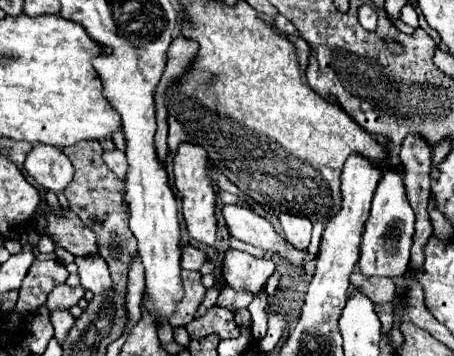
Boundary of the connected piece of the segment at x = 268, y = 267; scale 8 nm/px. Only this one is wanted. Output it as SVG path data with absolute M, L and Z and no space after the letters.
M228 249L222 259L222 277L232 289L248 289L256 295L272 275L272 265L272 259L256 259L250 253Z

